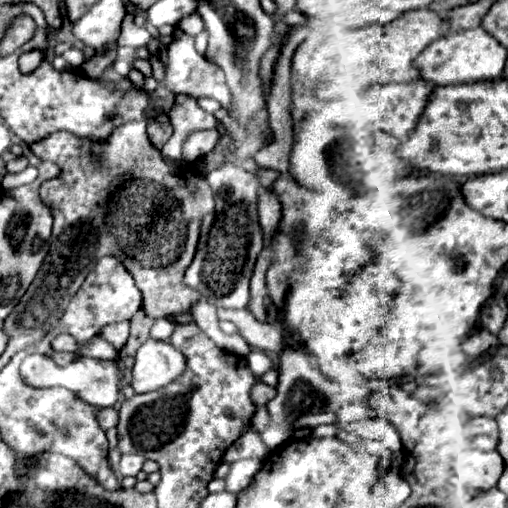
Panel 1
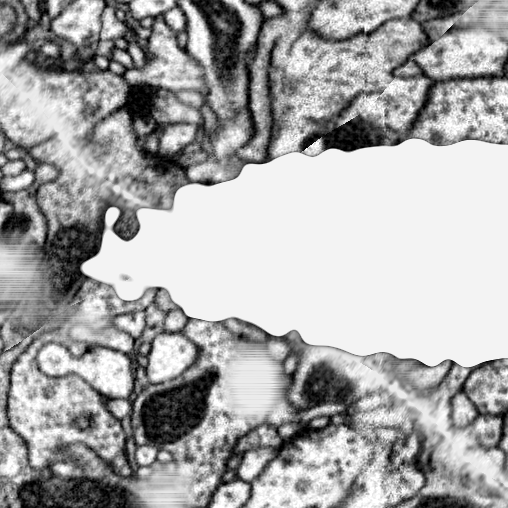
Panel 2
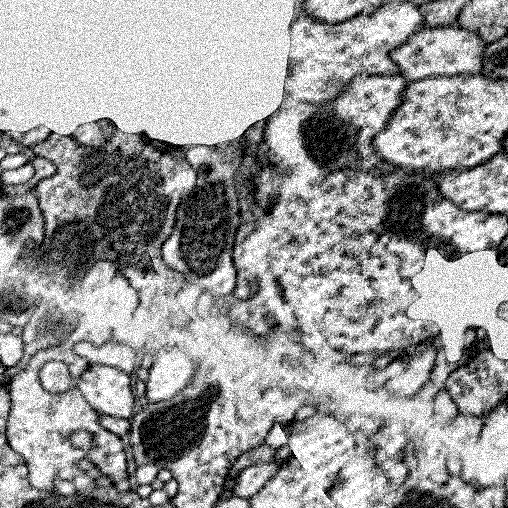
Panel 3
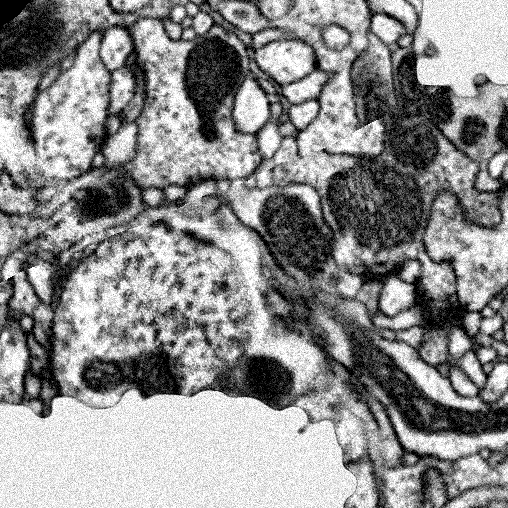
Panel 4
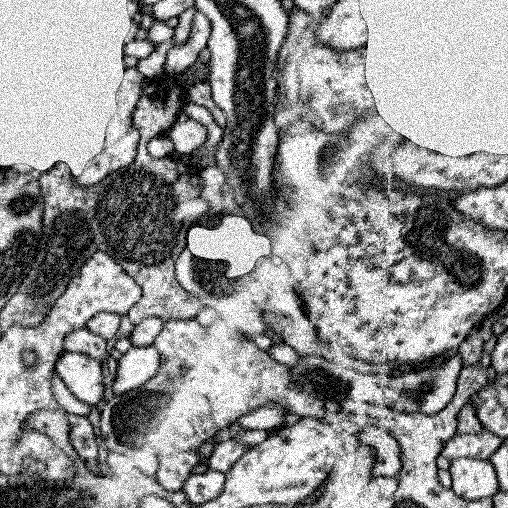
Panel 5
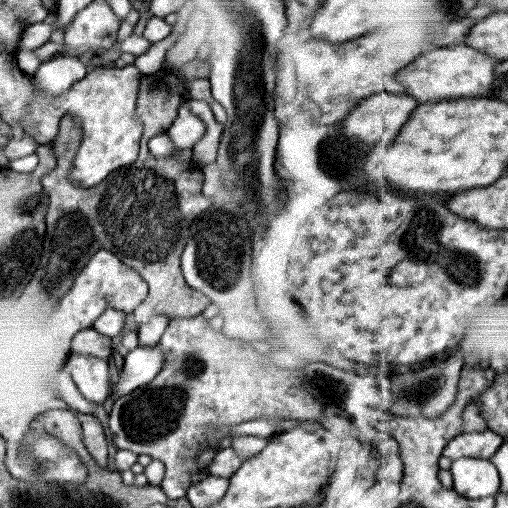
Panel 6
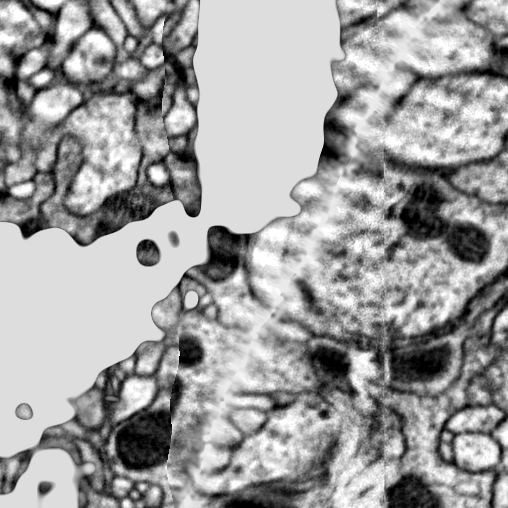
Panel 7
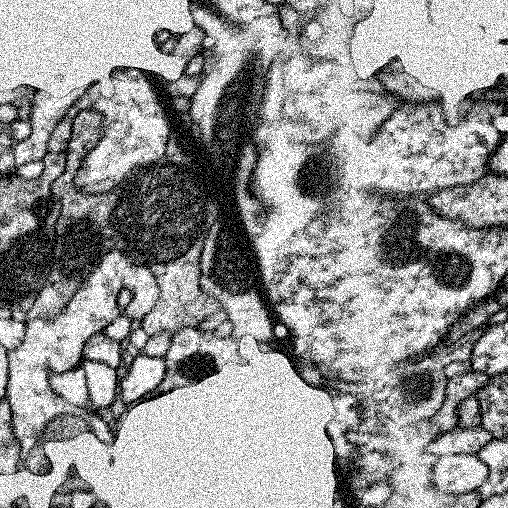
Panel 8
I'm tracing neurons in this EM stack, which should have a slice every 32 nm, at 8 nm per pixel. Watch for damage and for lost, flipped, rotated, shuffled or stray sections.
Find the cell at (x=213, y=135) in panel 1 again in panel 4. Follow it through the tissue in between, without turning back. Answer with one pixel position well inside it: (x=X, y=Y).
(x=395, y=296)

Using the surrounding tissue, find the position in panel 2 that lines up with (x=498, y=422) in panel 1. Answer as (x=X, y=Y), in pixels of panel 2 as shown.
(x=502, y=417)

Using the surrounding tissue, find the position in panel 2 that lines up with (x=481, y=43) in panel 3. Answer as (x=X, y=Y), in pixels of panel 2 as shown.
(x=501, y=45)

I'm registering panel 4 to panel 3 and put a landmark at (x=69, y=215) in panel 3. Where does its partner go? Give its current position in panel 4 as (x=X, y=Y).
(x=435, y=164)

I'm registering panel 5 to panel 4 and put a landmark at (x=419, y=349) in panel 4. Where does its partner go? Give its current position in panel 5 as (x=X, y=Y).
(x=207, y=83)

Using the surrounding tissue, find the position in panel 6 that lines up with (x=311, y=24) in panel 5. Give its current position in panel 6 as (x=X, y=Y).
(x=308, y=16)

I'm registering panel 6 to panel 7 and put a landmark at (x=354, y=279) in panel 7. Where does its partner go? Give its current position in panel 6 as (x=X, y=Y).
(x=352, y=305)

